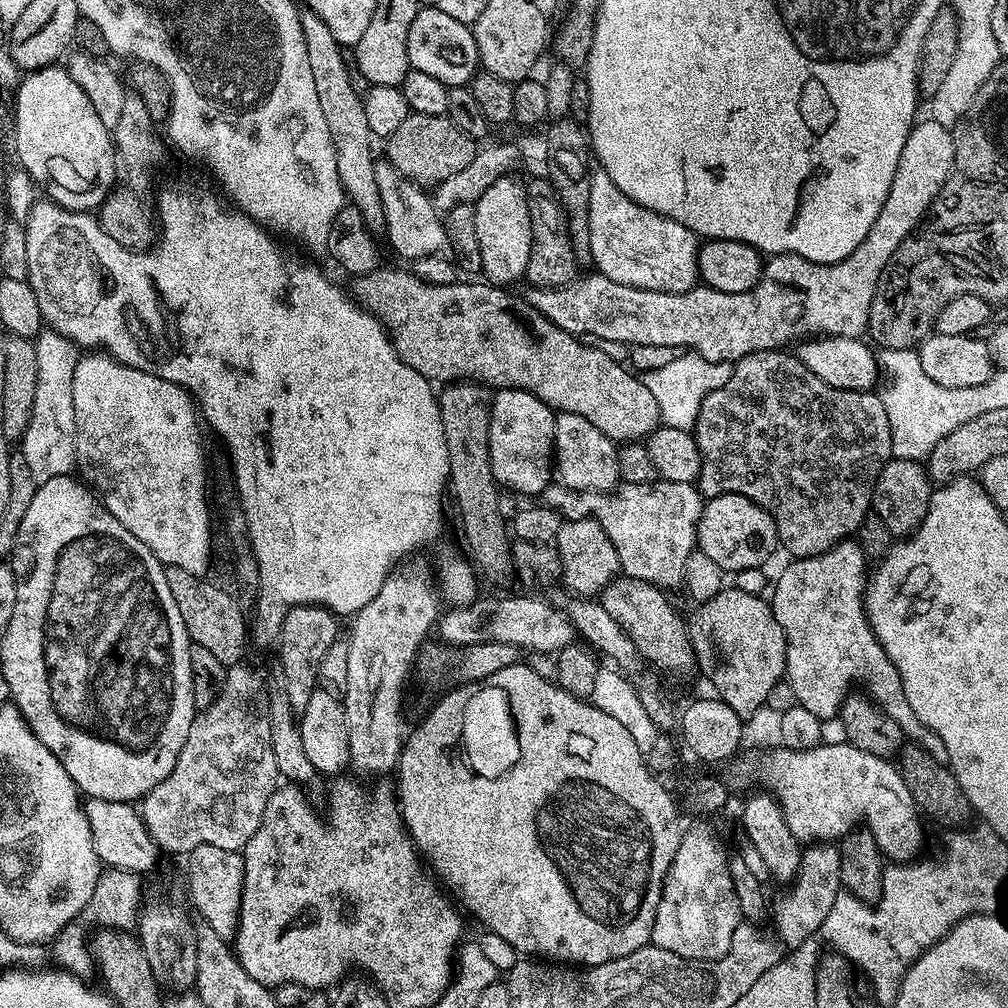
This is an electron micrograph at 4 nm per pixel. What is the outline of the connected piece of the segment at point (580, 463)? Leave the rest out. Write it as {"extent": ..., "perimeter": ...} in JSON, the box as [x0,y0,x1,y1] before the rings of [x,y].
{"extent":[554,412,620,493],"perimeter":[[[556,412],[554,422],[554,472],[559,483],[574,492],[611,493],[620,480],[616,461],[617,445],[598,426],[590,426],[586,418],[569,412]]]}

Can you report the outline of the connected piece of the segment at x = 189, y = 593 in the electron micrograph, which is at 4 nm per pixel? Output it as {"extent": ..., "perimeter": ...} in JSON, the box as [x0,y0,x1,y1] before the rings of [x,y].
{"extent":[164,566,250,666],"perimeter":[[[167,566],[164,573],[170,594],[174,594],[174,602],[178,602],[182,622],[186,622],[189,641],[210,650],[210,654],[225,666],[241,663],[245,659],[244,647],[250,644],[250,624],[247,619],[244,621],[239,602],[218,585],[211,584],[211,579],[186,574],[186,570],[178,566]]]}

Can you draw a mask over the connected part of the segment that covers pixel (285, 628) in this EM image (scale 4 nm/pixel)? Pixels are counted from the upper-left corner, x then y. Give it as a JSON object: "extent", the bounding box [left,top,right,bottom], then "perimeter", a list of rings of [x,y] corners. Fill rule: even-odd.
{"extent":[278,604,342,713],"perimeter":[[[297,604],[286,614],[280,631],[278,668],[286,678],[286,694],[290,694],[293,713],[304,712],[310,703],[310,694],[316,692],[320,683],[322,658],[326,658],[330,646],[334,646],[334,642],[342,636],[339,623],[341,624],[341,621],[335,612],[319,604]]]}

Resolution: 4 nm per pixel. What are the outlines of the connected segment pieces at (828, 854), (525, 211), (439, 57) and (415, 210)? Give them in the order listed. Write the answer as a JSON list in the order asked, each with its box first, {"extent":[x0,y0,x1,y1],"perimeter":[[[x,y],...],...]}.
[{"extent":[770,842,841,949],"perimeter":[[[816,842],[805,847],[800,854],[796,878],[787,888],[788,893],[776,905],[771,905],[770,916],[776,919],[777,934],[788,943],[789,949],[793,949],[819,933],[834,898],[841,893],[839,847],[832,842]]]},{"extent":[474,174,532,286],"perimeter":[[[509,174],[506,176],[499,176],[494,182],[490,182],[490,186],[486,186],[486,190],[476,200],[474,205],[474,230],[478,233],[478,250],[480,251],[480,267],[479,271],[484,272],[483,279],[487,283],[493,286],[510,286],[516,279],[521,279],[524,276],[526,270],[526,262],[530,262],[530,242],[532,241],[532,235],[530,234],[530,210],[528,209],[528,203],[526,202],[526,190],[524,184],[521,181],[515,180],[515,175]]]},{"extent":[406,6,480,89],"perimeter":[[[435,6],[421,7],[414,22],[410,22],[406,50],[411,71],[430,74],[449,89],[465,87],[480,68],[480,55],[471,27],[442,14],[442,10]]]},{"extent":[374,162,453,262],"perimeter":[[[387,162],[377,163],[374,170],[374,182],[378,182],[378,194],[382,198],[384,215],[383,235],[388,235],[388,244],[405,262],[411,262],[423,256],[453,255],[441,213],[432,204],[432,197],[421,185],[410,178],[398,174],[398,170]]]}]

